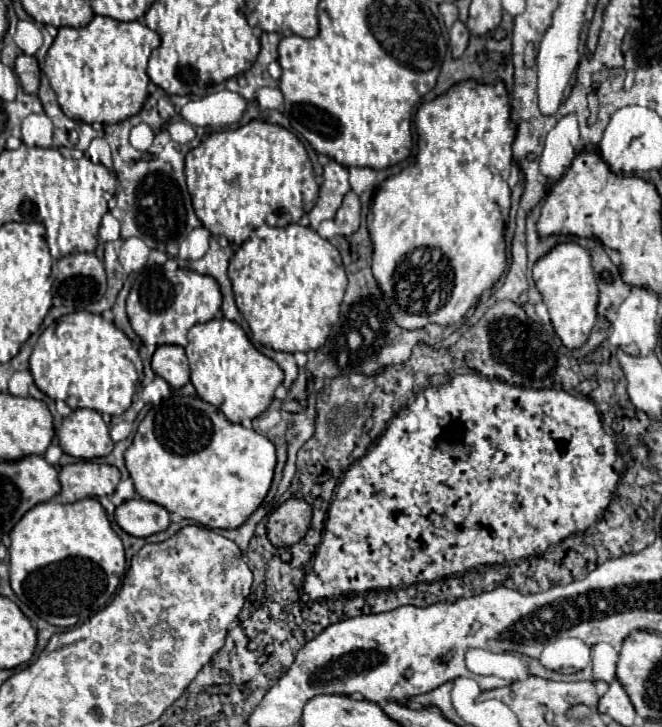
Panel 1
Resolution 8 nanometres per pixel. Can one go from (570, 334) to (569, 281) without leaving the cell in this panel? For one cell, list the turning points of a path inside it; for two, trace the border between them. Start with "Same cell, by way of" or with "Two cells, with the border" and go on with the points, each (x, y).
Same cell, by way of (568, 321), (557, 304)

